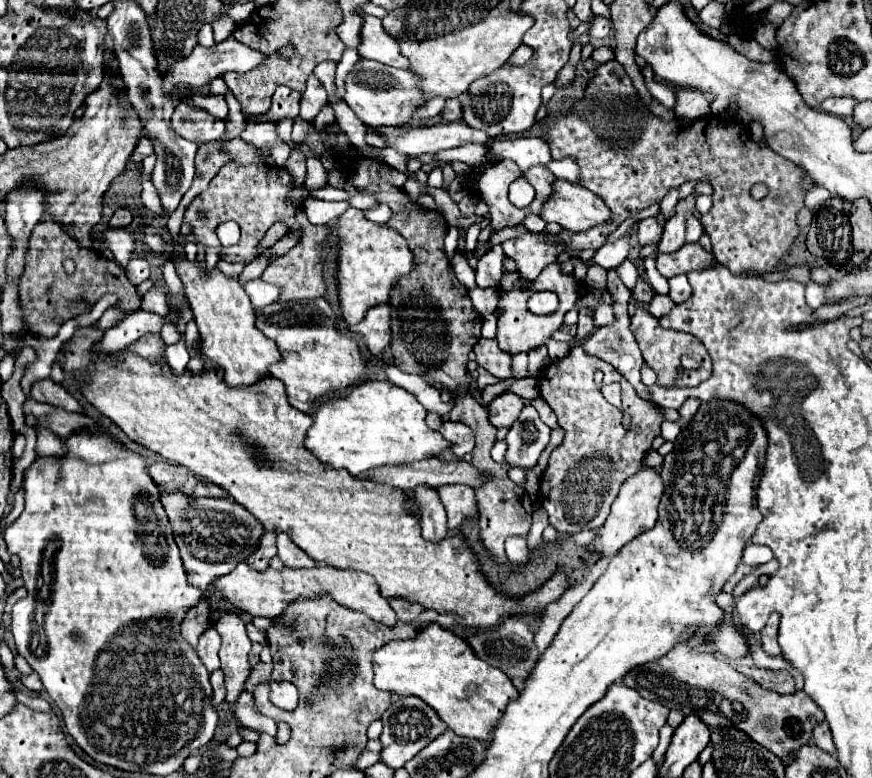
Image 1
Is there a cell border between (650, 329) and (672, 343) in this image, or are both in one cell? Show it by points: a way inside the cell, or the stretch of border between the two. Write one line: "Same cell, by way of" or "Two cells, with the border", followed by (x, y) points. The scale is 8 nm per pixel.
Same cell, by way of (653, 338)

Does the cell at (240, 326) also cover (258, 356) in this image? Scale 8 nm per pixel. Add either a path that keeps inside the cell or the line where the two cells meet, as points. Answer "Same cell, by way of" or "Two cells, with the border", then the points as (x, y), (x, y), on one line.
Same cell, by way of (253, 357)

